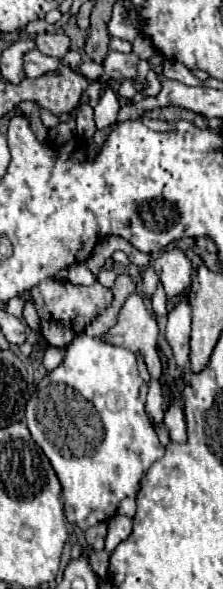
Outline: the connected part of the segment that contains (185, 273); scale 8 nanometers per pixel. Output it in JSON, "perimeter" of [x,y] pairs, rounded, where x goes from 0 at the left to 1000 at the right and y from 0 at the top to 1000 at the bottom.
{"perimeter":[[[749,421],[686,445],[686,452],[713,465],[713,475],[740,486],[749,503],[803,503],[839,489],[839,479],[857,479],[865,448],[812,421]]]}

